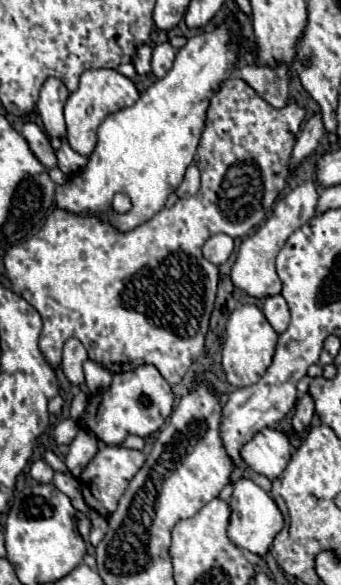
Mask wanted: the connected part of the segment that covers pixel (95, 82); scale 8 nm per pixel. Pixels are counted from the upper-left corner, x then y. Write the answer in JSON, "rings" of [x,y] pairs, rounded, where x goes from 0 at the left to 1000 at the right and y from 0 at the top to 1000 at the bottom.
{"rings":[[[296,116],[296,120],[249,120],[232,130],[232,150],[202,161],[196,178],[191,178],[191,205],[196,205],[196,243],[202,250],[243,263],[261,267],[284,246],[284,219],[308,205],[308,198],[331,195],[337,188],[372,185],[408,171],[408,157],[396,144],[349,126],[331,116]]]}

